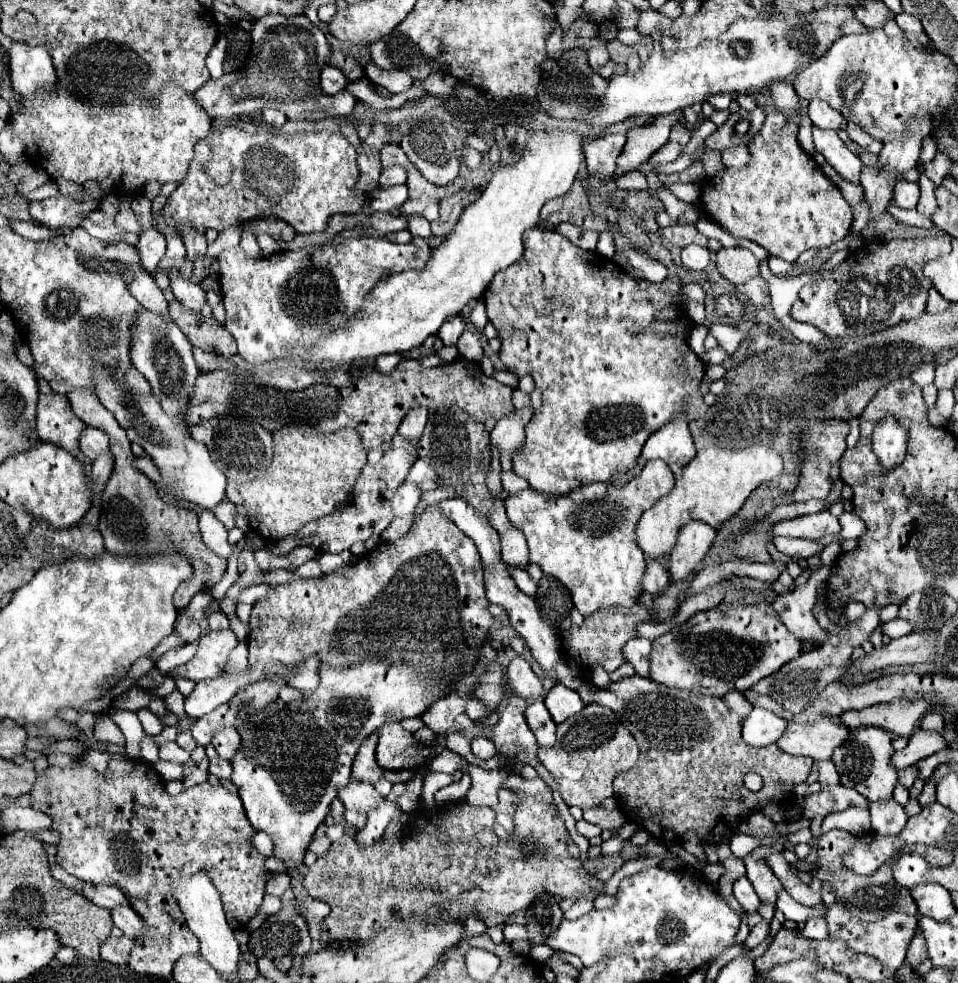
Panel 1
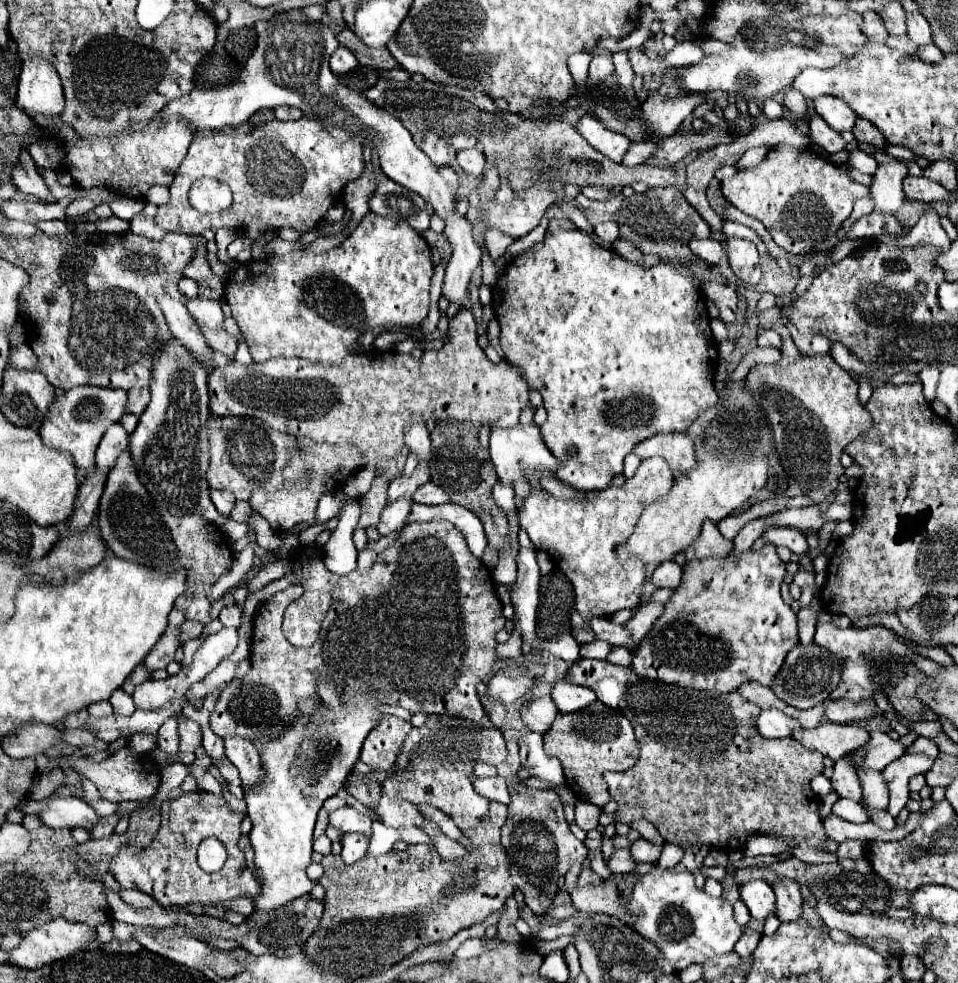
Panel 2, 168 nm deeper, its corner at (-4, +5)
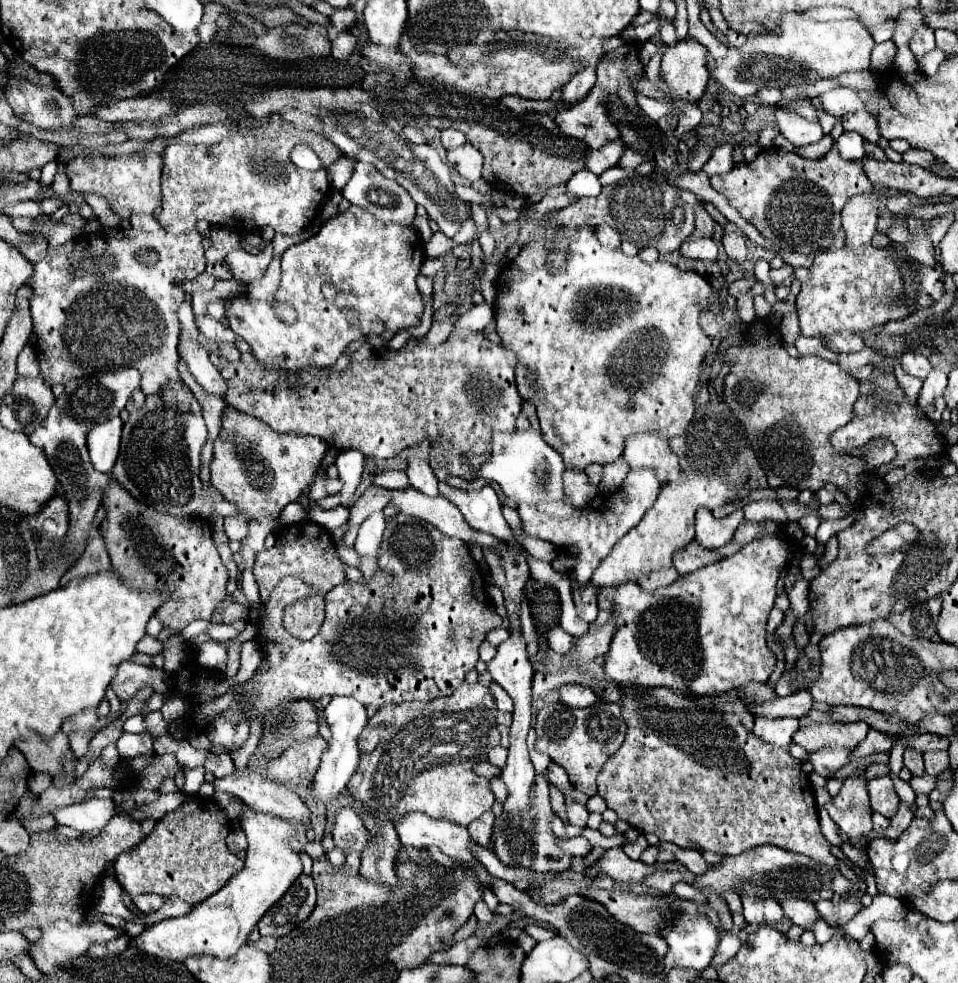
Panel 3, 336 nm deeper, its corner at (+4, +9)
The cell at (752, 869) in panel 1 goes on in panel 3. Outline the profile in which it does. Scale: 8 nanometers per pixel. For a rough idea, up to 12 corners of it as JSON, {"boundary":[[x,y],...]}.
{"boundary":[[788,898],[782,902],[792,924],[812,930],[818,920],[814,902]]}

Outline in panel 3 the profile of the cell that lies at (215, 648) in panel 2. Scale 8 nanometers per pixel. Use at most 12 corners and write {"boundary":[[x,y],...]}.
{"boundary":[[246,622],[214,624],[208,636],[216,642],[232,640]]}

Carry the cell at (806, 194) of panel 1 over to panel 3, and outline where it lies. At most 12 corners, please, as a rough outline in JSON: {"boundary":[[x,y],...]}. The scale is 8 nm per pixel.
{"boundary":[[778,148],[712,176],[776,248],[812,254],[840,230],[860,160]]}

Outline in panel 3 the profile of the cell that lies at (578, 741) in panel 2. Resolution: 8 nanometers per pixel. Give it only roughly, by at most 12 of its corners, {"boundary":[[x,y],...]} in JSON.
{"boundary":[[614,702],[548,704],[536,750],[570,784],[596,794],[596,776],[620,748],[626,722]]}

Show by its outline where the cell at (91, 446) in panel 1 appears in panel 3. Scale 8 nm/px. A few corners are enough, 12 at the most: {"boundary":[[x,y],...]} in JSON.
{"boundary":[[110,418],[88,434],[98,472],[110,472],[120,452],[122,420]]}

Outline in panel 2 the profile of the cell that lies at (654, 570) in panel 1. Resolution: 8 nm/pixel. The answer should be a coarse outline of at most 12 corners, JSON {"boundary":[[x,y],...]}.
{"boundary":[[662,562],[652,574],[656,588],[678,588],[682,566]]}

